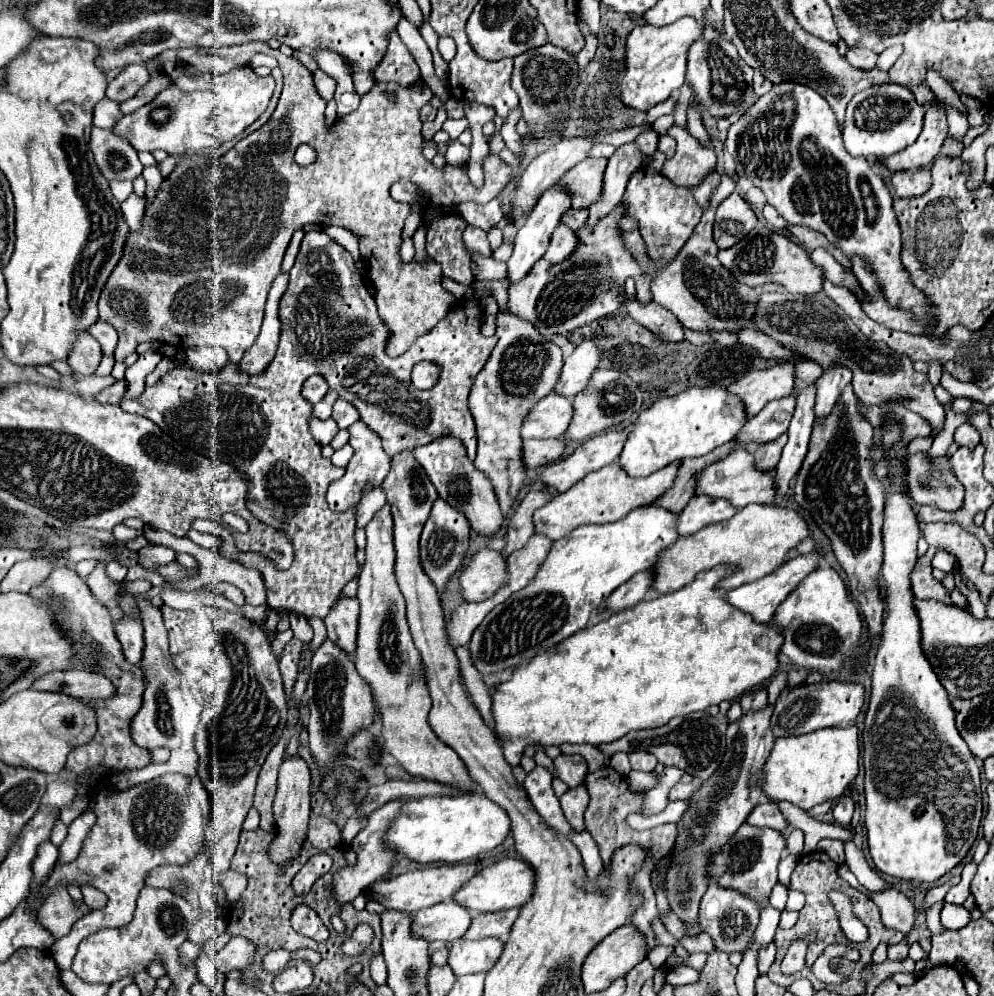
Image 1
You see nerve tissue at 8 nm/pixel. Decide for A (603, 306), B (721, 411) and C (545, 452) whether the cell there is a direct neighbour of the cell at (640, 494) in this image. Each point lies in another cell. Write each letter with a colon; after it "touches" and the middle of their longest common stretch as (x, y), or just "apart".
A: apart
B: touches (646, 475)
C: apart

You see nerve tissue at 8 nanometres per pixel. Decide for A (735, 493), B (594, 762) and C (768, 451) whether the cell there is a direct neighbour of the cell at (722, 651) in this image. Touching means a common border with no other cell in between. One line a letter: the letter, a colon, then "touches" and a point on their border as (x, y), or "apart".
A: apart
B: touches (580, 744)
C: apart

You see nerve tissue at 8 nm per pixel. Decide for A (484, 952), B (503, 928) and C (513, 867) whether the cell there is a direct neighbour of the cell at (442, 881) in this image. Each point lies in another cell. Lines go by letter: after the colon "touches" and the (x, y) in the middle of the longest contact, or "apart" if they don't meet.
A: apart
B: apart
C: touches (467, 881)

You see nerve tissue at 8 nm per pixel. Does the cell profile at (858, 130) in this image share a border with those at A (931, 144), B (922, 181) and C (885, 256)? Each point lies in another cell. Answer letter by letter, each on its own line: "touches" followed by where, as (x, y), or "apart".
A: touches (912, 143)
B: apart
C: touches (847, 150)

